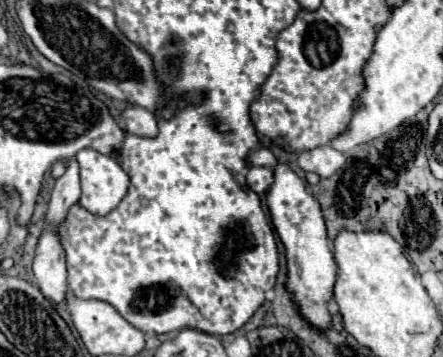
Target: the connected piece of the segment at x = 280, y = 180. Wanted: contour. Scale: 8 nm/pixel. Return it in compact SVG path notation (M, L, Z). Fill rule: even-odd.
M278 164L274 168L274 184L268 190L268 208L272 214L274 228L286 248L288 258L288 290L300 306L302 316L316 326L330 326L328 298L332 296L332 286L336 280L336 262L326 238L326 226L320 212L320 204L306 192L306 184L286 166Z

